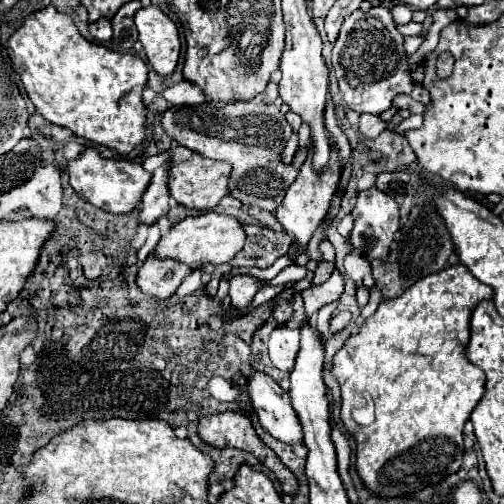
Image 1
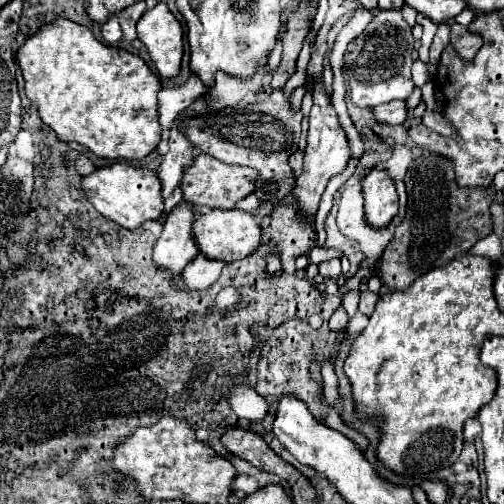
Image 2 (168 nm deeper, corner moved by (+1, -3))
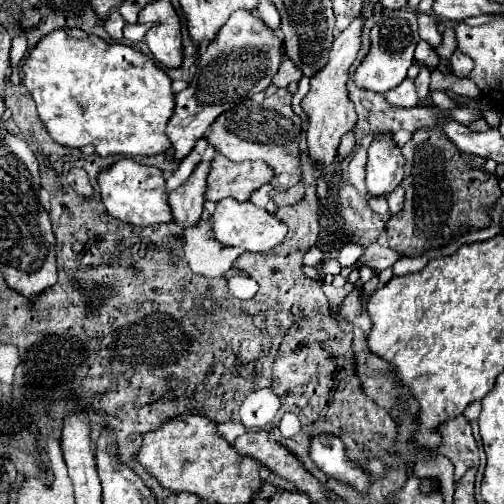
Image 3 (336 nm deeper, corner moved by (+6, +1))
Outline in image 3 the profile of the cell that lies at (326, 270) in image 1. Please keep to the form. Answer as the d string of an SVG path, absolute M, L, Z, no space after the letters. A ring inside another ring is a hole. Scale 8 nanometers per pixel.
M350 130L350 134L344 134L344 138L340 142L340 148L338 148L340 158L348 156L354 150L354 146L356 146L356 138L354 138L354 130Z

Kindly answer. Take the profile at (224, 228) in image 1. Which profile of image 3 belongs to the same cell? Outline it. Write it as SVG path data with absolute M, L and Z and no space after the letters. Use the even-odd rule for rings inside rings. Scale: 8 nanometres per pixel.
M224 198L218 202L216 212L212 216L212 228L214 228L214 238L222 242L224 246L238 246L248 252L264 252L270 248L276 248L278 244L284 242L288 228L284 222L280 222L274 214L270 214L264 208L254 206L252 202L236 202L234 198Z

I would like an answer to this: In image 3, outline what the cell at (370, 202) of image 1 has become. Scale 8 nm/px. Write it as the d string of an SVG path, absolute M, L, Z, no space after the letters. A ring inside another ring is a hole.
M380 134L368 148L366 184L372 196L390 194L404 178L404 156L394 144L392 134Z

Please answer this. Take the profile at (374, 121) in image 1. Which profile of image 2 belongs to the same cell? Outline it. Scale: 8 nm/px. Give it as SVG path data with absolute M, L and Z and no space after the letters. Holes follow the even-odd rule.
M387 102L381 104L377 108L373 108L373 118L377 118L377 122L387 124L387 126L397 126L403 124L407 120L407 110L405 110L405 102Z

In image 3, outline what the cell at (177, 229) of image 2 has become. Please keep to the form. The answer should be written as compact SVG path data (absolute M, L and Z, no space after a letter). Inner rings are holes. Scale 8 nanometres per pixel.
M202 160L194 168L190 178L182 186L178 186L170 192L172 216L174 216L174 222L182 230L198 224L198 220L200 220L200 214L204 210L202 206L204 206L204 192L206 192L208 174L210 174L210 162Z

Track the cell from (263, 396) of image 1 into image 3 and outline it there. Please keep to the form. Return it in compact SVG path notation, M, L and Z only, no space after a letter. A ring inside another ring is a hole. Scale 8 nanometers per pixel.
M332 434L314 436L310 458L328 476L342 480L344 484L350 484L354 490L360 490L360 492L370 490L370 476L360 466L348 460L344 444L338 436L332 436Z

